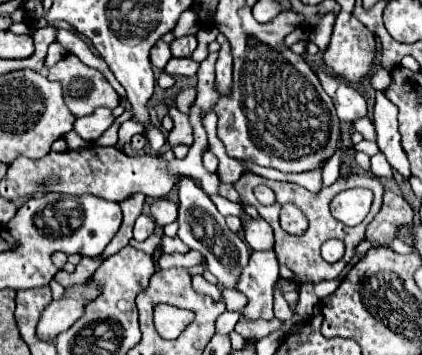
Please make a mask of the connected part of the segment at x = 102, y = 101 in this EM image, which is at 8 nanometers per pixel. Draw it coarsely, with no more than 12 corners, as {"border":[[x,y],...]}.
{"border":[[65,54],[49,68],[73,116],[119,106],[105,76]]}

